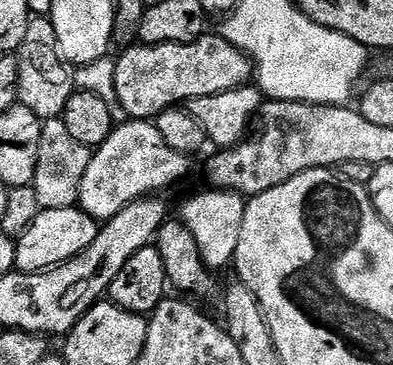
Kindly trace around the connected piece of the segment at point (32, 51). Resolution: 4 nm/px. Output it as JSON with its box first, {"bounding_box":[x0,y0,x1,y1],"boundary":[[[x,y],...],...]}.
{"bounding_box":[17,17,77,120],"boundary":[[[32,17],[27,29],[27,38],[20,44],[17,57],[19,60],[18,101],[25,108],[32,110],[40,120],[60,117],[65,104],[69,104],[71,95],[75,93],[77,87],[72,67],[59,51],[50,17]]]}

